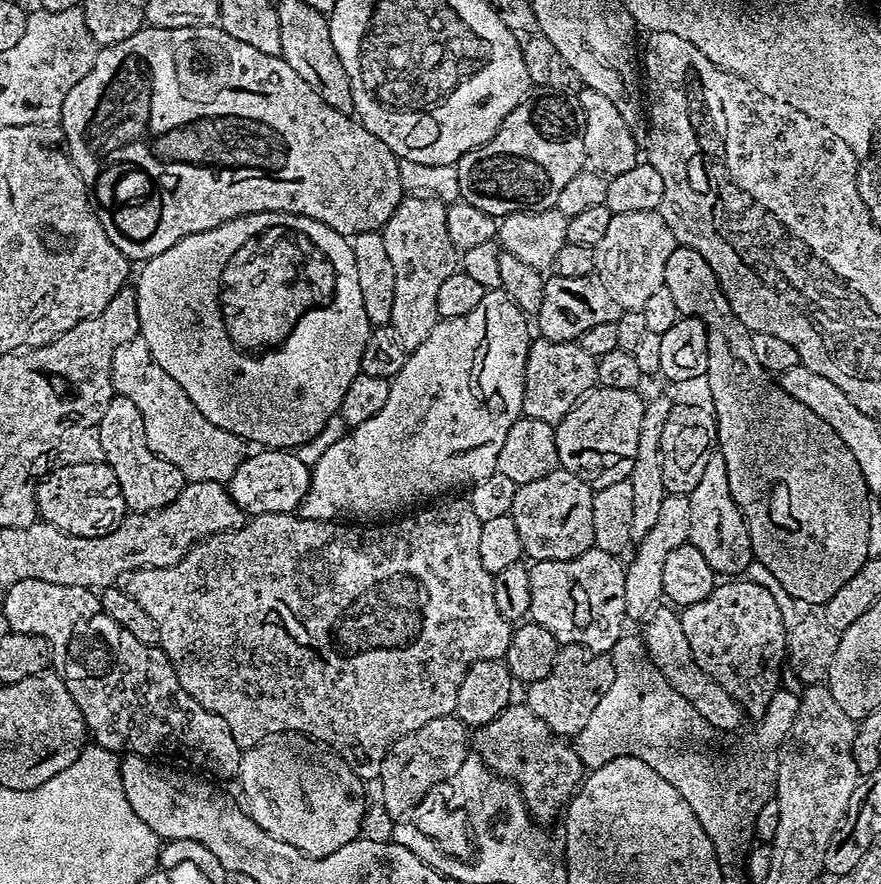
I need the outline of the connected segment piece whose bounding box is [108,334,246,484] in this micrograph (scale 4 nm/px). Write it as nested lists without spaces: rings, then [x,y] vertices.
[[[137,334],[134,338],[123,340],[112,351],[108,366],[115,395],[130,398],[130,402],[138,406],[146,442],[152,453],[178,466],[185,481],[224,484],[234,470],[238,470],[246,455],[245,441],[206,419],[202,410],[190,402],[186,390],[182,390],[182,386],[178,386],[178,382],[174,382],[174,378],[170,378],[170,374],[166,374],[158,362],[154,362],[154,354],[150,354],[150,346],[146,346],[144,336]]]

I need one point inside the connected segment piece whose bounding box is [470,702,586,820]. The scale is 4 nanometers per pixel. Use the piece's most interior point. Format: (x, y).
(548, 767)

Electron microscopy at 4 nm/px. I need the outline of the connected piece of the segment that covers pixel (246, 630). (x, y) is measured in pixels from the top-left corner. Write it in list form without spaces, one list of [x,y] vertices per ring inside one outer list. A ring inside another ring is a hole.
[[[464,498],[440,504],[437,508],[428,507],[432,506],[421,507],[416,510],[421,512],[413,511],[391,522],[373,523],[376,524],[373,528],[355,528],[352,522],[311,520],[296,512],[263,512],[245,519],[239,528],[199,540],[178,562],[165,568],[136,569],[127,577],[126,590],[136,599],[137,606],[150,614],[156,627],[158,646],[174,666],[178,682],[186,694],[193,696],[206,710],[218,714],[218,718],[230,726],[230,734],[241,750],[252,748],[277,734],[299,734],[339,754],[352,765],[361,781],[375,781],[392,741],[400,740],[414,730],[422,730],[422,726],[434,722],[434,718],[453,715],[458,686],[466,670],[476,660],[503,660],[512,637],[513,625],[498,614],[498,605],[494,602],[493,573],[482,566],[478,550],[482,522],[478,514],[470,510]]]

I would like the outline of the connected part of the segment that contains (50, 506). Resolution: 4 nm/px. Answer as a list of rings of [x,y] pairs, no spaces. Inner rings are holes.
[[[60,464],[49,476],[44,476],[41,480],[39,477],[36,484],[36,510],[39,519],[72,536],[104,536],[112,531],[114,520],[92,511],[99,506],[100,499],[115,488],[114,470],[108,464]]]

